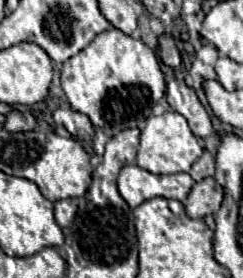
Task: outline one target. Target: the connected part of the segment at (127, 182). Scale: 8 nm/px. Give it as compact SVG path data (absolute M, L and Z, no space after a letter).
M127 164L121 168L117 176L117 188L123 200L135 208L141 202L163 196L163 198L173 198L183 202L193 186L193 178L185 172L179 174L169 174L169 176L157 176L151 174L137 164Z

